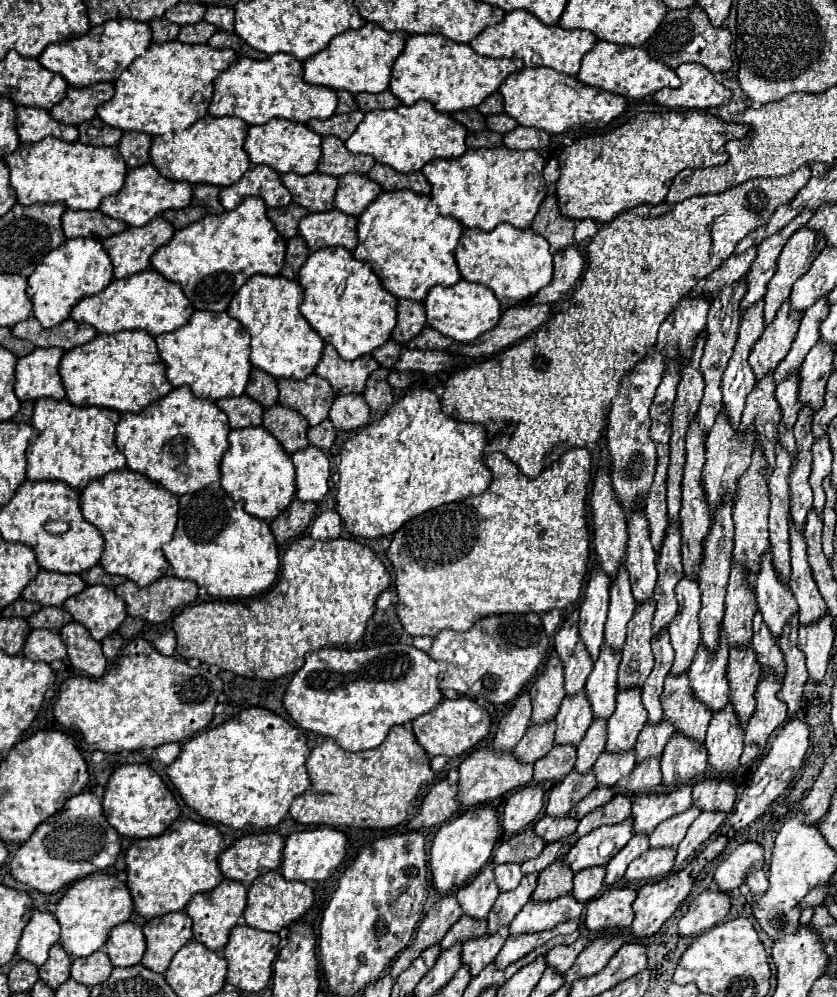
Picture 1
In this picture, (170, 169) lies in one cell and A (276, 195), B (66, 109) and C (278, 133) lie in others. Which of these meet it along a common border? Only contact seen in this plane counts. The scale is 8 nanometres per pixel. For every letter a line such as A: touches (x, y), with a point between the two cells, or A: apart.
A: touches (238, 179)
B: apart
C: touches (244, 149)

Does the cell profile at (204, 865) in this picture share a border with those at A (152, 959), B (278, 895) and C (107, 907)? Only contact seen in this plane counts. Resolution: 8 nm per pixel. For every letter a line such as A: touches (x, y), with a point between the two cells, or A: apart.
A: touches (165, 913)
B: apart
C: touches (130, 894)

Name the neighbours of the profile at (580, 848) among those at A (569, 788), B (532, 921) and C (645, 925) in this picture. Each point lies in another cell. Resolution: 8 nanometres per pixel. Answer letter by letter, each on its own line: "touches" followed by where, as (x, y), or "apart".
A: apart
B: apart
C: apart

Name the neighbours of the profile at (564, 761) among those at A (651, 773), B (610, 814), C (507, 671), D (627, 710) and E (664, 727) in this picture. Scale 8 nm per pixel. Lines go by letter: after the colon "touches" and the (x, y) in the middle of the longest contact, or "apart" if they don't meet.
A: apart
B: apart
C: apart
D: apart
E: apart

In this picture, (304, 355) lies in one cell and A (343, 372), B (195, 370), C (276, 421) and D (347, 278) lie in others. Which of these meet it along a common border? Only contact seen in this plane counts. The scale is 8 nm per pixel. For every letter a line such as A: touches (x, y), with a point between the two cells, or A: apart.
A: touches (319, 358)
B: touches (247, 333)
C: apart
D: touches (304, 317)

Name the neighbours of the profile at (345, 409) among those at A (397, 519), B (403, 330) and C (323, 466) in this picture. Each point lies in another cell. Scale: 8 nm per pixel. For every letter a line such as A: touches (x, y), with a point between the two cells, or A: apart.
A: touches (360, 427)
B: apart
C: apart

